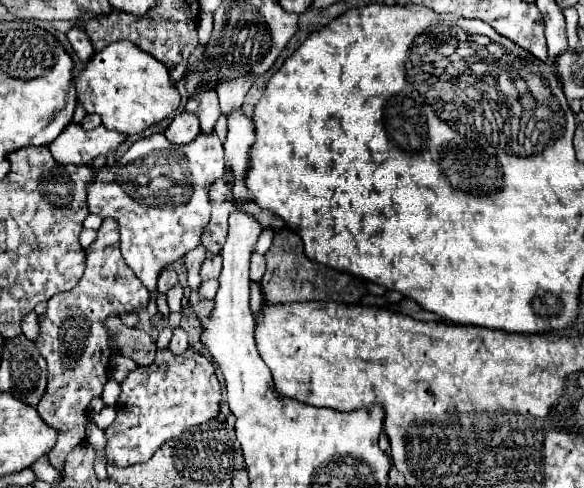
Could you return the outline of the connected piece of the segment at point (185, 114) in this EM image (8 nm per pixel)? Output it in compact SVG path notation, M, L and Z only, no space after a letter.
M181 111L169 123L169 127L165 131L165 137L171 143L185 145L185 143L193 141L197 137L197 133L199 133L199 119L195 119L195 115L191 115L189 111Z

